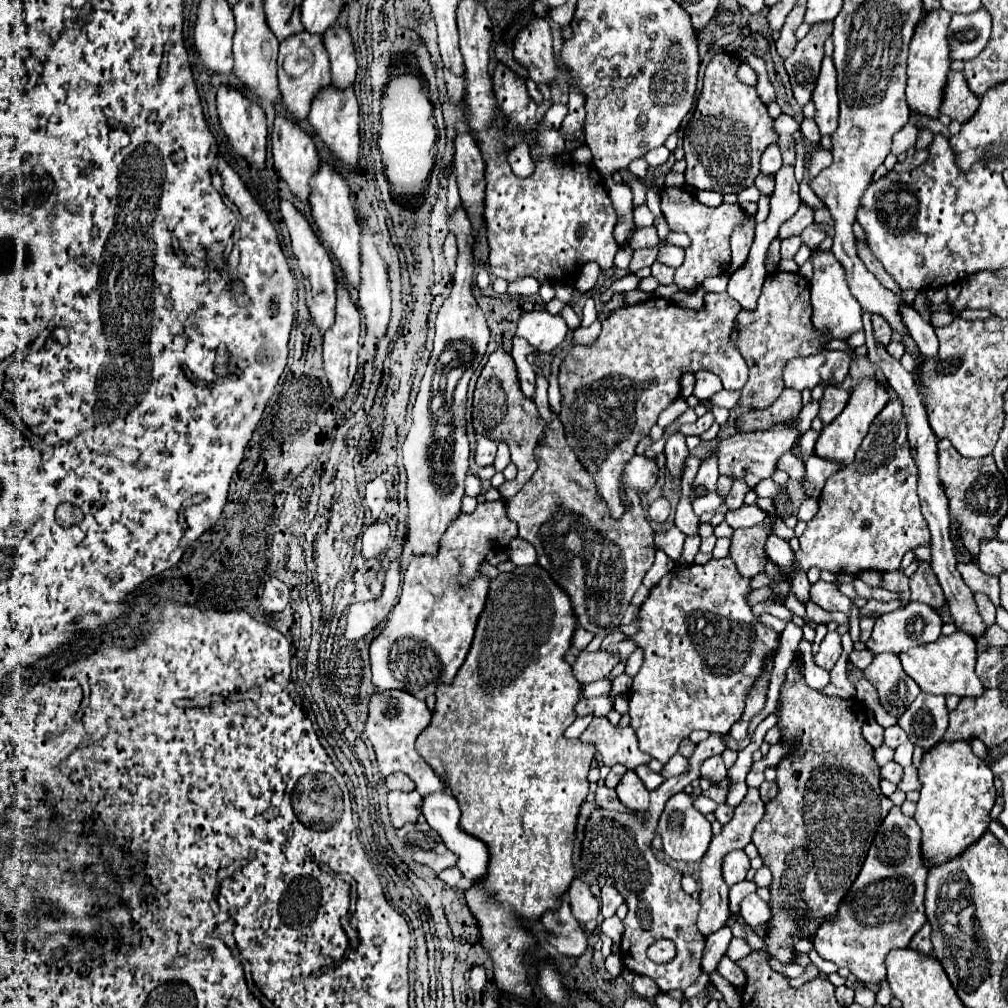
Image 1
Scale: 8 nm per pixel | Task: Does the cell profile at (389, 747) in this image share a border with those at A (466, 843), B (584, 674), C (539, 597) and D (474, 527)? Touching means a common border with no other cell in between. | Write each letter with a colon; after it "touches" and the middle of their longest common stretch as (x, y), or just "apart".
A: touches (436, 792)
B: apart
C: touches (425, 760)
D: touches (405, 691)

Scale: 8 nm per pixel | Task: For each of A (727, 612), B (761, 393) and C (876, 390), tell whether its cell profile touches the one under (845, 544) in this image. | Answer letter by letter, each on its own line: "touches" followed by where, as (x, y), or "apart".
A: apart
B: apart
C: touches (865, 435)

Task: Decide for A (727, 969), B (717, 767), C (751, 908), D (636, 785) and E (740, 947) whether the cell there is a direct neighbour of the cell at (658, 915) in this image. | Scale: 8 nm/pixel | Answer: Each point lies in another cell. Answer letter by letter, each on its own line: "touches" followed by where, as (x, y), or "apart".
A: apart
B: touches (705, 760)
C: apart
D: touches (642, 809)
E: apart

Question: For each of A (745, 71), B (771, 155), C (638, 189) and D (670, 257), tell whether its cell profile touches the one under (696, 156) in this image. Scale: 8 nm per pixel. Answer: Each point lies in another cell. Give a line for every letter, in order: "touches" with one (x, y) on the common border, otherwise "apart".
A: touches (740, 80)
B: touches (762, 153)
C: apart
D: apart

